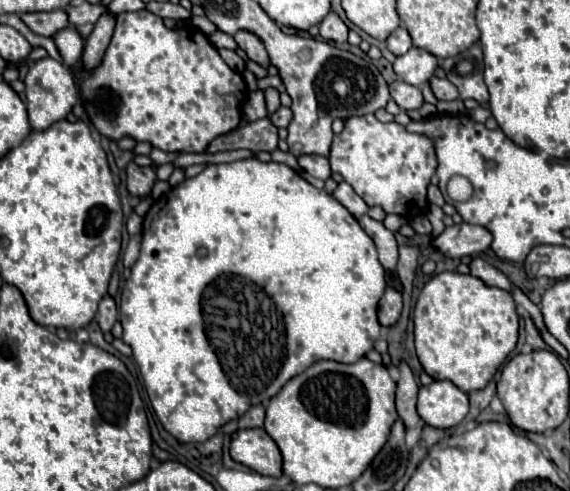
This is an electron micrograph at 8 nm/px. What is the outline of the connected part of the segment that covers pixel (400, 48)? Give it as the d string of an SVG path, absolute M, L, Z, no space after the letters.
M400 25L386 41L388 49L394 53L394 55L404 55L410 47L412 47L412 39L410 39L410 33L406 31L404 25Z

